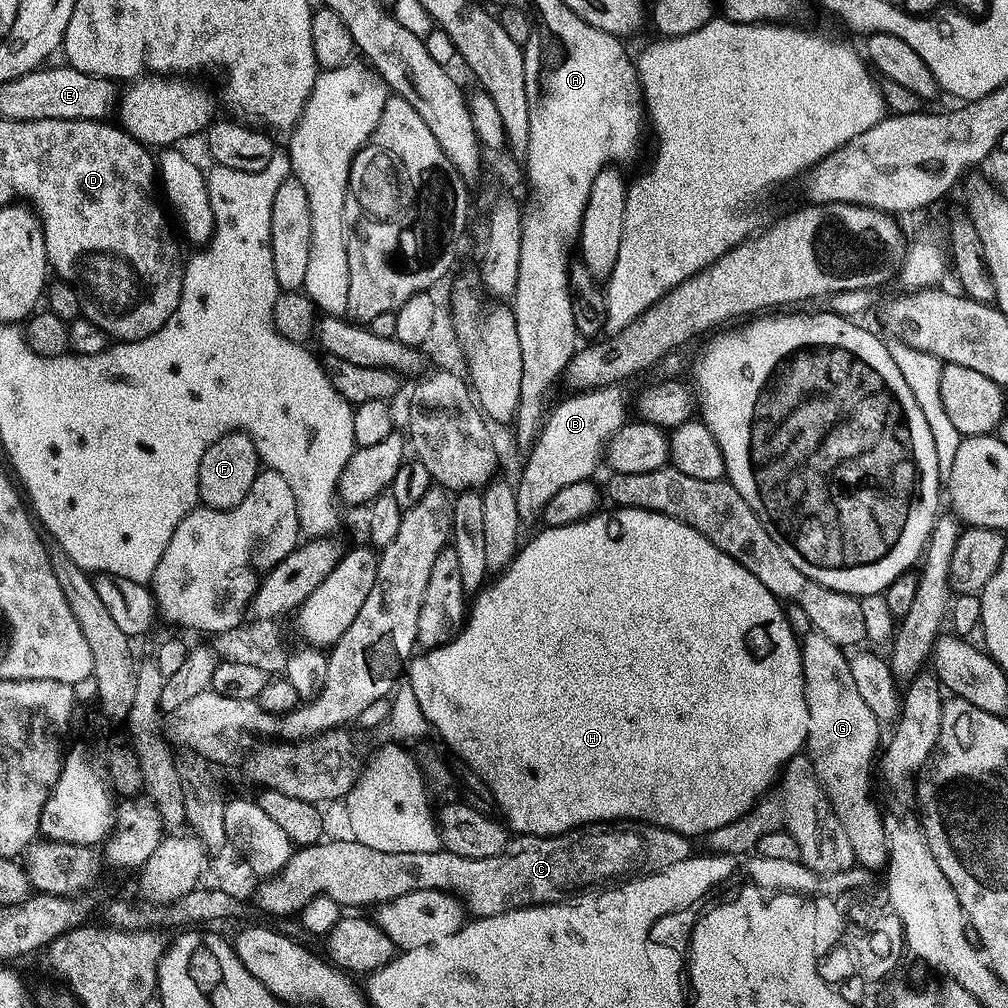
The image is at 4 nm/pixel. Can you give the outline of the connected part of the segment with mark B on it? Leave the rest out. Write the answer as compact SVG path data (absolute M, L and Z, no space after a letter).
M608 384L588 392L576 392L549 411L514 486L518 516L523 525L528 526L534 521L537 523L546 503L562 487L594 476L610 438L627 423L629 417L626 394L622 389L621 385Z

